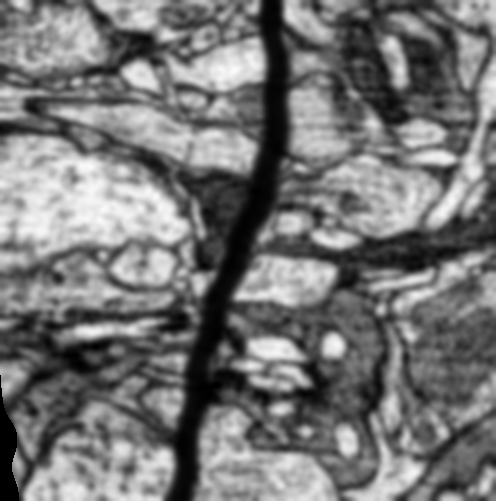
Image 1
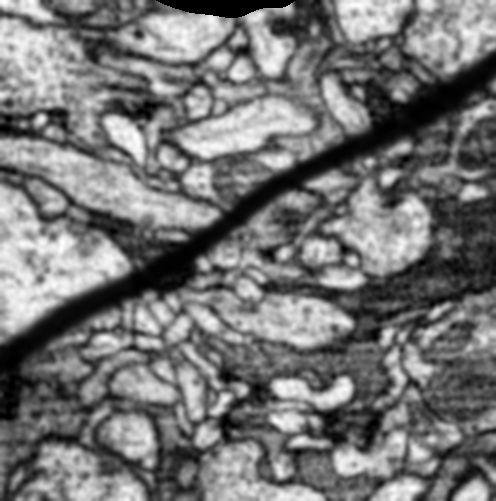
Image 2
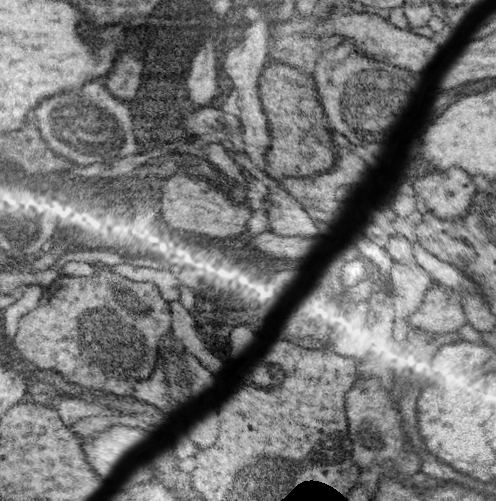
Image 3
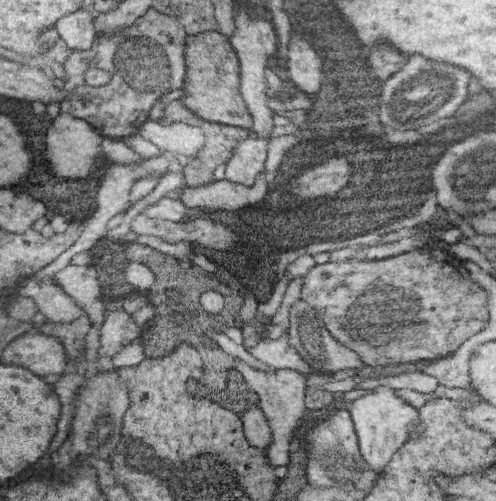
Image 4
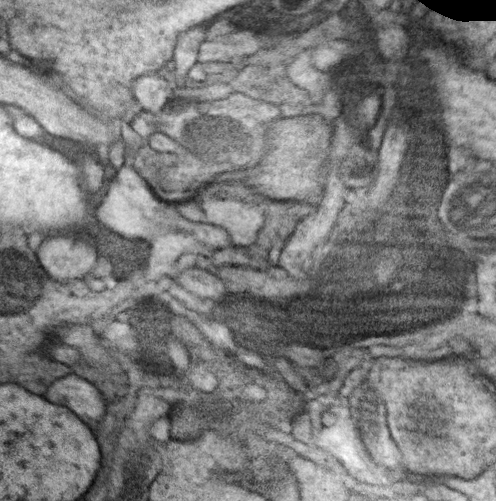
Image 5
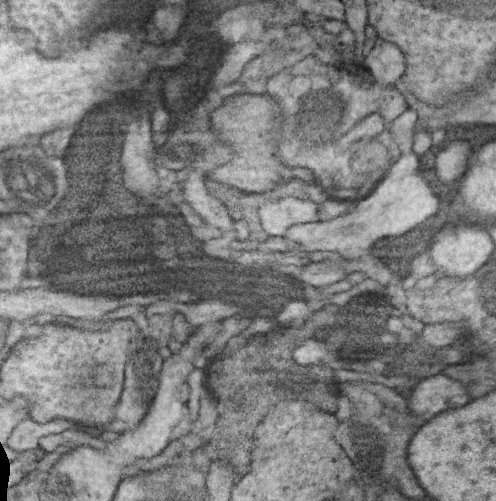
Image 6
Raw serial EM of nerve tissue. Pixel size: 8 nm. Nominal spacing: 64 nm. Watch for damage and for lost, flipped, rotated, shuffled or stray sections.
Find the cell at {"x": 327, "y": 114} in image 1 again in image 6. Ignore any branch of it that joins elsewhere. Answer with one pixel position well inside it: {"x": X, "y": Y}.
{"x": 251, "y": 127}

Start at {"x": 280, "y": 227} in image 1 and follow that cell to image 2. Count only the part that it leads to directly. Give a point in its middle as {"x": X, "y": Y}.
{"x": 316, "y": 251}

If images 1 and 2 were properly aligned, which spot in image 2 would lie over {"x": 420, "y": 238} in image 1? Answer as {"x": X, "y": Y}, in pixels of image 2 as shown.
{"x": 421, "y": 270}

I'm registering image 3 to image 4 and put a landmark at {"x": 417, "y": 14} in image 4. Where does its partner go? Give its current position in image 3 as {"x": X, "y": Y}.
{"x": 93, "y": 43}

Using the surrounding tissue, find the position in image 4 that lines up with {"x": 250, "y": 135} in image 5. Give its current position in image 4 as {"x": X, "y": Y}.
{"x": 166, "y": 54}

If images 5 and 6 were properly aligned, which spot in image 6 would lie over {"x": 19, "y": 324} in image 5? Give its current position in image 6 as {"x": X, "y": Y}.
{"x": 495, "y": 326}

